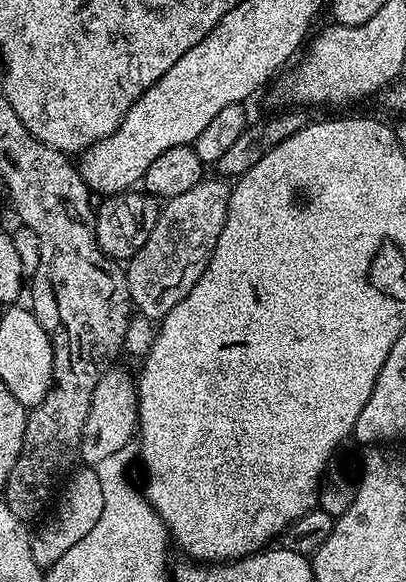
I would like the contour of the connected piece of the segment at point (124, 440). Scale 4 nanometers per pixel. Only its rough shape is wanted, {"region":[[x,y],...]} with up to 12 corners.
{"region":[[107,368],[90,398],[79,459],[95,466],[133,443],[133,373]]}

